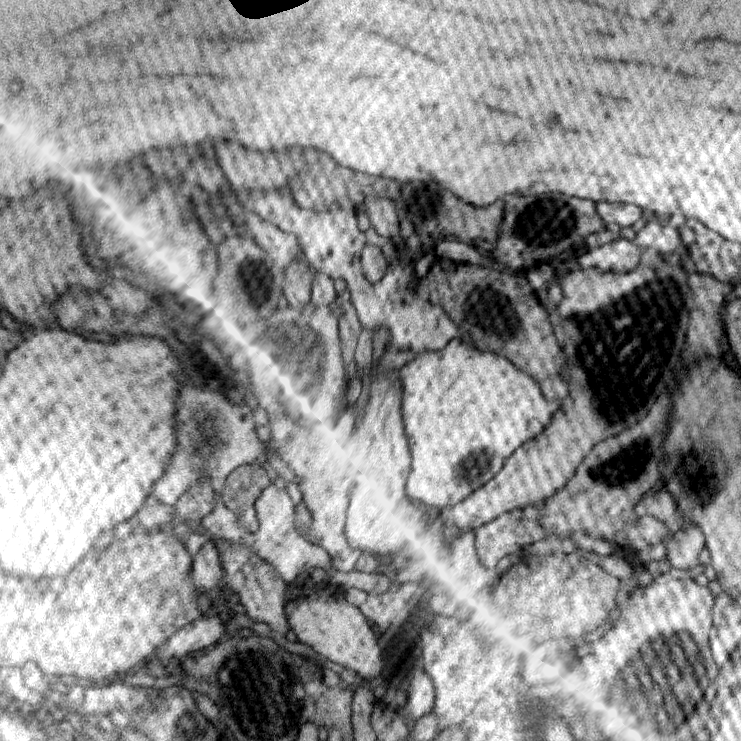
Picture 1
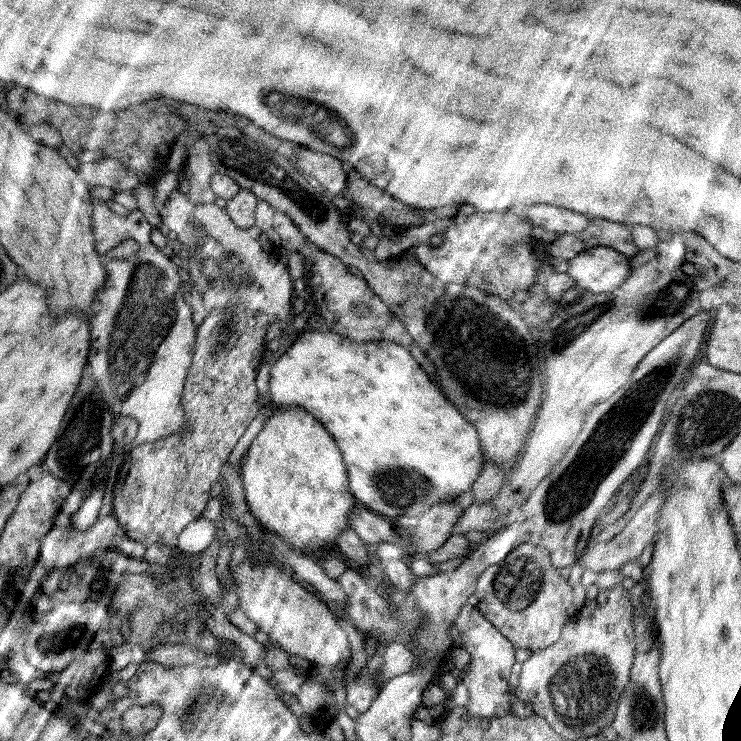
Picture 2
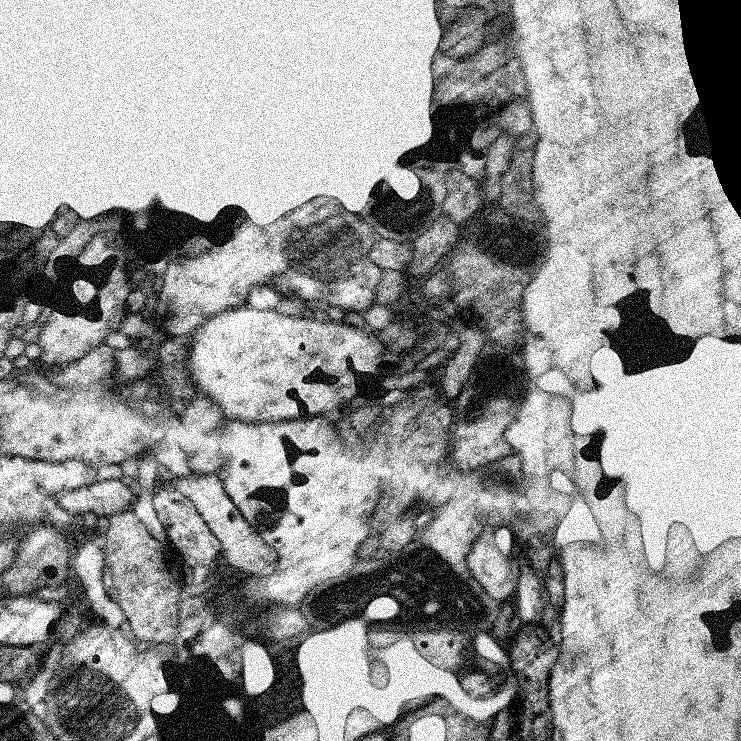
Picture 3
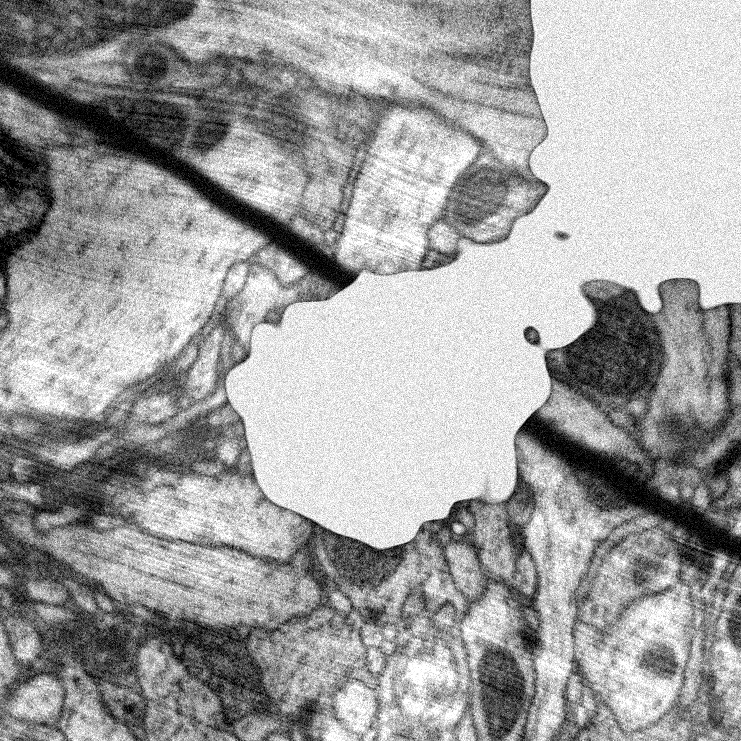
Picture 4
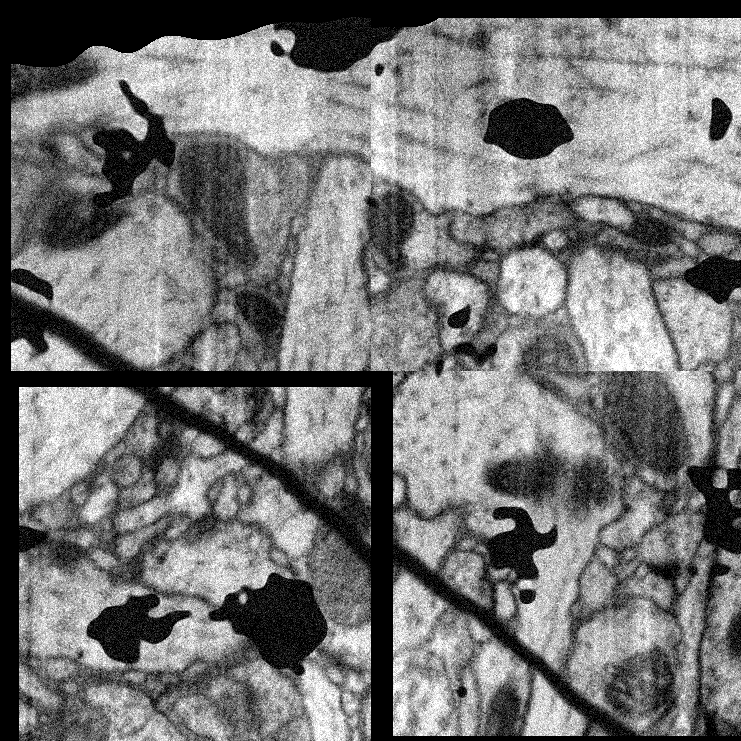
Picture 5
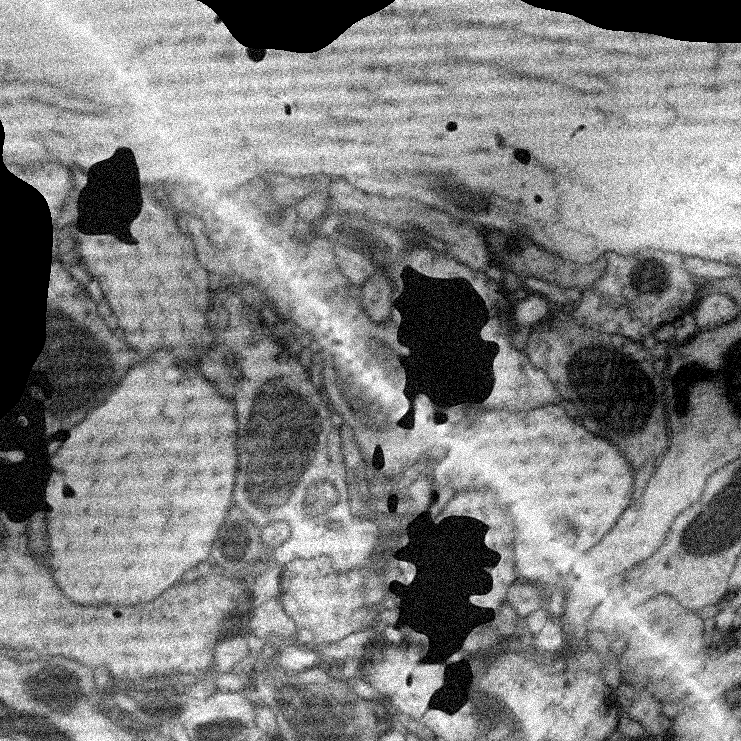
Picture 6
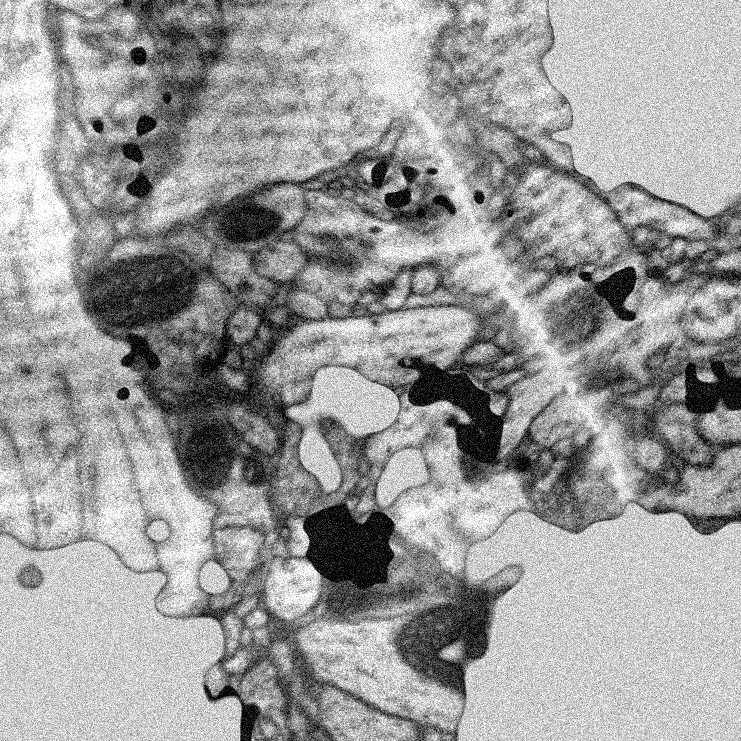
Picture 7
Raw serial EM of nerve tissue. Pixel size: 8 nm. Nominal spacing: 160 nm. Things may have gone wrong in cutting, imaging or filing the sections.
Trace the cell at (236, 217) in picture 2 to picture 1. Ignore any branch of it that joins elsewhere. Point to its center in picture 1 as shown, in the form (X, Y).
(298, 285)

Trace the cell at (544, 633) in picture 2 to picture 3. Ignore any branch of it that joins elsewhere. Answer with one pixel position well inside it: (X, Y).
(146, 580)

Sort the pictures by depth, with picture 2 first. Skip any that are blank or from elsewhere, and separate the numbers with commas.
2, 6, 1, 3, 7, 5, 4

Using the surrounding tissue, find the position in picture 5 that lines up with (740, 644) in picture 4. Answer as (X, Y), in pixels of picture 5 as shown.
(729, 660)

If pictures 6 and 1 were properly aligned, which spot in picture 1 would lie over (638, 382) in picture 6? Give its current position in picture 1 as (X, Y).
(533, 316)

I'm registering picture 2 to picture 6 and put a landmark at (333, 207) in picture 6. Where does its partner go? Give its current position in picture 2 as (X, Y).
(206, 131)

